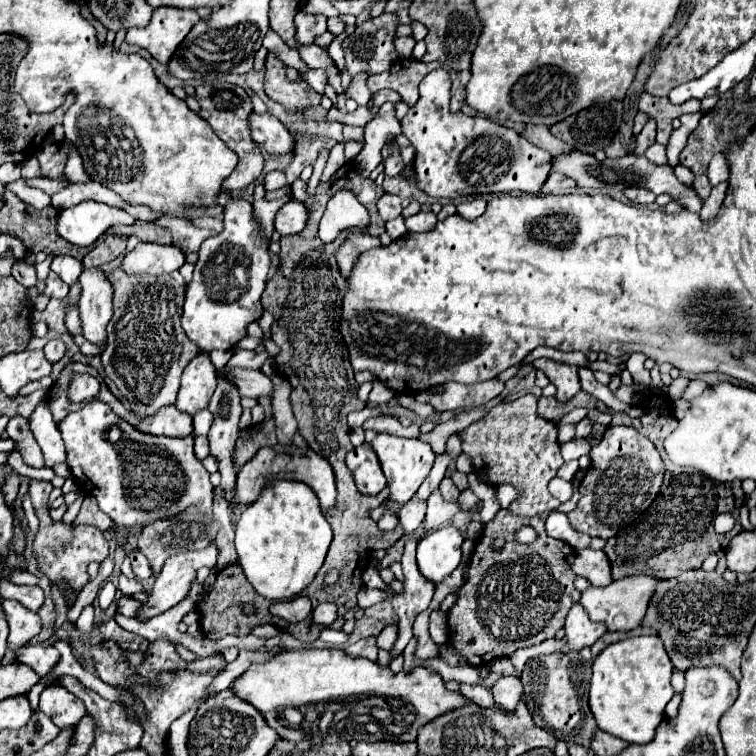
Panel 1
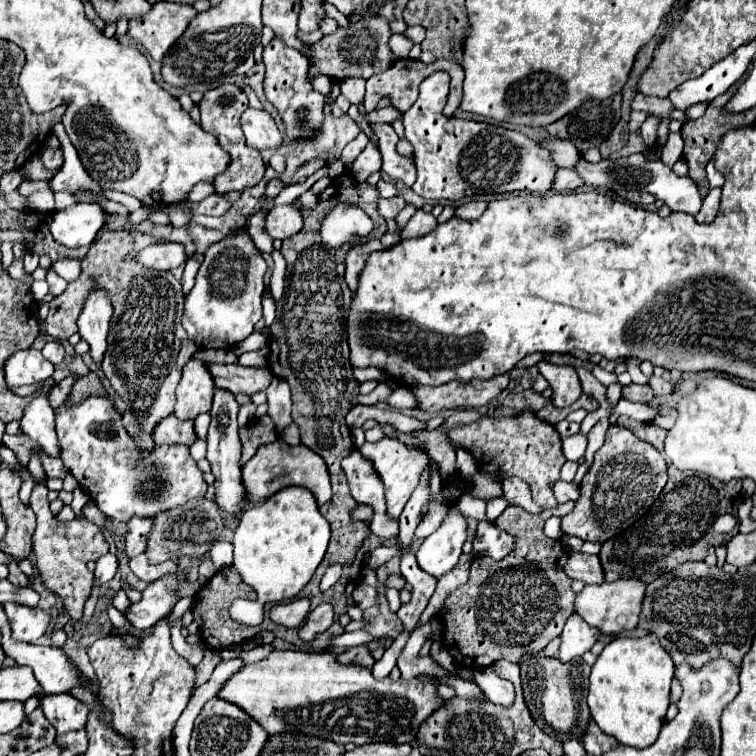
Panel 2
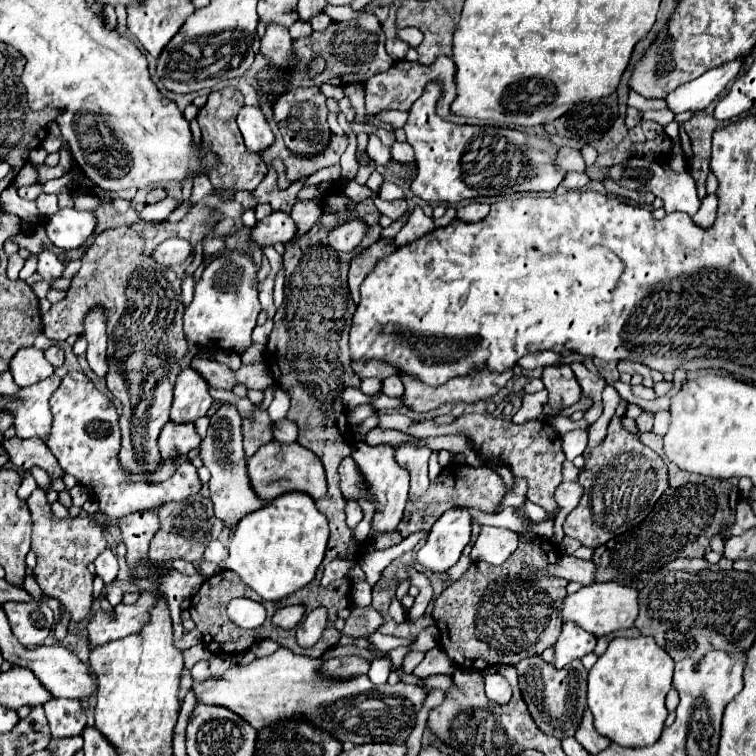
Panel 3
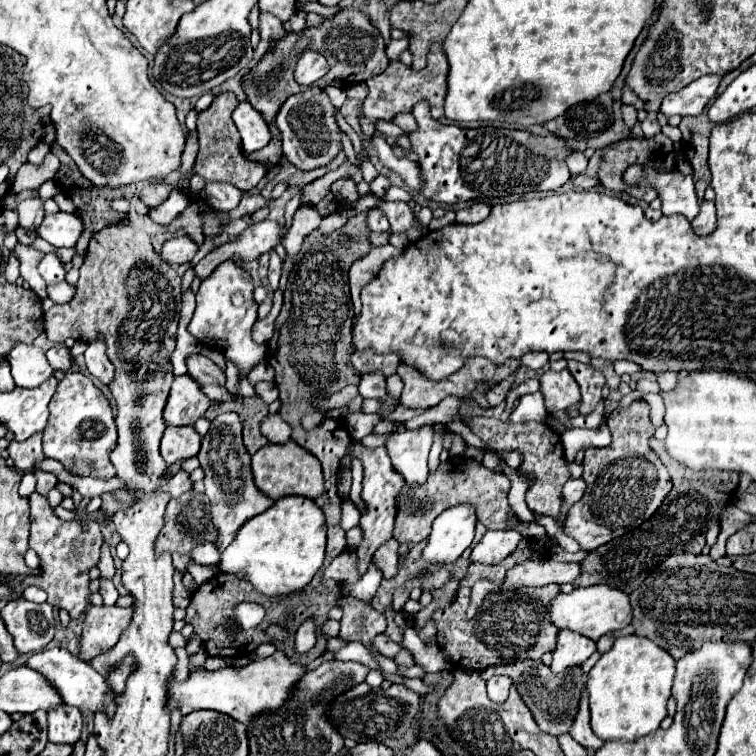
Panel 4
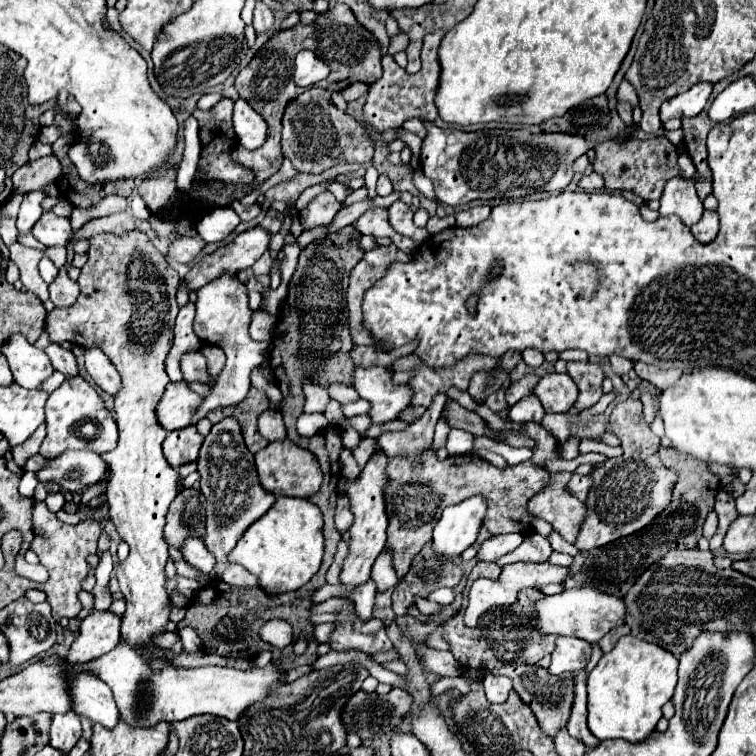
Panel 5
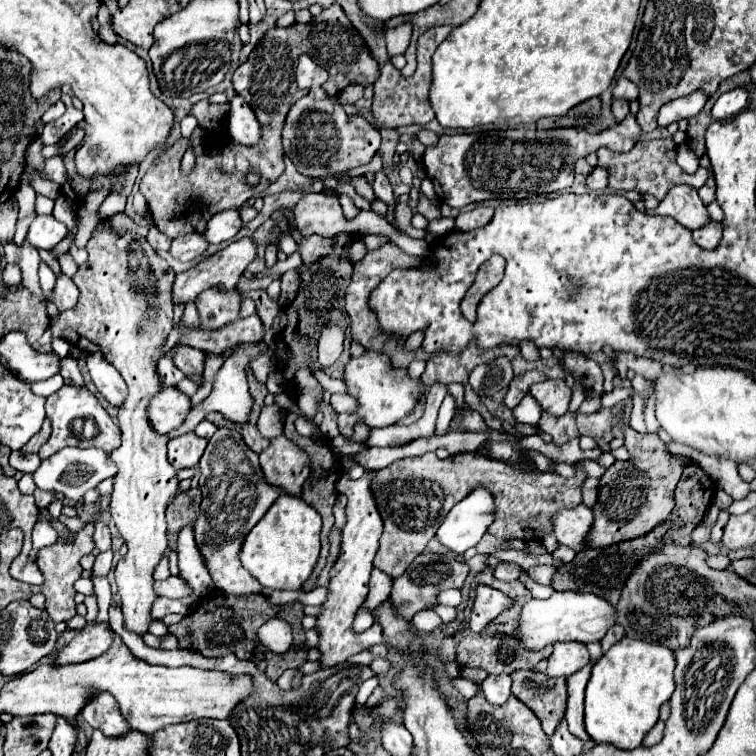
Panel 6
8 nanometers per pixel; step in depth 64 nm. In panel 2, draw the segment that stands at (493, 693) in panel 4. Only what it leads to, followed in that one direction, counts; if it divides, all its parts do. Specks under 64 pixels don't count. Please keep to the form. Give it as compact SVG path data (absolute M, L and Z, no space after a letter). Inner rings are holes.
M478 668L474 672L474 682L482 688L484 696L500 706L512 706L514 702L514 686L512 682L494 674L492 668Z

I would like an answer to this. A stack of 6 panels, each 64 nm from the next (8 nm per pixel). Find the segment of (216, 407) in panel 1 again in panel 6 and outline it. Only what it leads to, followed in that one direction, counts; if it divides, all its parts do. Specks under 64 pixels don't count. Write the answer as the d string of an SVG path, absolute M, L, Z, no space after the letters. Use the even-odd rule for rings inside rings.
M218 428L218 432L208 440L208 448L200 460L200 472L202 514L196 518L194 538L200 554L204 556L206 568L216 588L230 596L260 594L260 582L252 580L248 570L242 568L238 552L248 532L284 490L278 486L270 486L264 480L262 468L258 464L258 454L254 454L244 444L242 436L230 428Z

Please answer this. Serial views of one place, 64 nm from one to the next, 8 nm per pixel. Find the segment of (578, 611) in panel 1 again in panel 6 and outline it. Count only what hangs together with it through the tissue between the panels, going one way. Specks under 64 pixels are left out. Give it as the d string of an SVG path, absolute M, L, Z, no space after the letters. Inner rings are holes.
M556 642L554 652L548 658L548 668L546 676L556 678L556 676L570 676L572 672L578 672L588 664L590 656L586 650L586 644L572 644L572 642Z

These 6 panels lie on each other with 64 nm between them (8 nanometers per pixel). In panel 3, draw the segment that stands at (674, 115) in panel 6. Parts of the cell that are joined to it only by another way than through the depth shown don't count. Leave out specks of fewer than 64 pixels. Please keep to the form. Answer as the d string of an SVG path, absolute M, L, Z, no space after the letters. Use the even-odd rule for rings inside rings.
M732 60L732 64L724 64L720 68L712 68L700 78L682 84L674 92L666 96L666 106L674 114L680 112L700 112L704 110L722 90L724 86L738 76L742 60Z

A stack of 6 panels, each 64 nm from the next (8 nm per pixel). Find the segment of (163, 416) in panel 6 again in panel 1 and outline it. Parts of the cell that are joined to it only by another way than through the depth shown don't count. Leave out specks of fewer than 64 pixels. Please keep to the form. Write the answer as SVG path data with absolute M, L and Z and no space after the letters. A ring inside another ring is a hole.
M198 354L184 368L176 408L180 412L188 412L190 416L194 416L198 410L208 406L212 392L216 390L216 382L218 376L210 358L206 354Z

